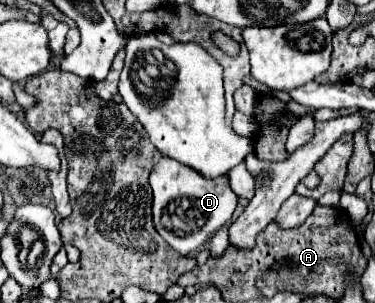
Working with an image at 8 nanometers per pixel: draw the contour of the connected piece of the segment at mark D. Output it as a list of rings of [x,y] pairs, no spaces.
[[[163,156],[155,164],[149,182],[153,188],[155,228],[173,250],[185,256],[201,250],[201,246],[213,236],[213,232],[217,232],[231,220],[237,206],[237,194],[229,188],[227,176],[205,180],[199,172],[167,156]]]

